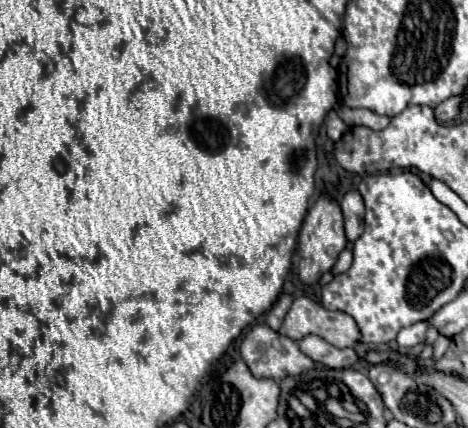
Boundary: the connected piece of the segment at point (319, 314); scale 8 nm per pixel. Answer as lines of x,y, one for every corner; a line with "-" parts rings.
296,298
288,310
280,334
300,340
316,334
336,348
354,348
362,342
360,328
346,312
330,312
310,298

